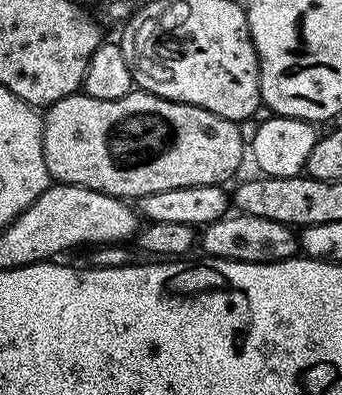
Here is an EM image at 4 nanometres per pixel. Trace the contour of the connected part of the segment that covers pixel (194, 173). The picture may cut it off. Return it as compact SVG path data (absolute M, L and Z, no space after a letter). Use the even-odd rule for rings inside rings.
M81 92L68 96L56 104L48 107L44 114L42 124L42 139L44 140L44 160L48 164L48 172L55 183L68 186L83 186L92 188L96 192L111 194L113 198L123 200L137 200L145 194L152 192L164 192L168 188L188 188L189 186L222 186L242 166L242 153L248 150L247 143L242 142L243 127L237 122L216 116L199 106L193 106L187 102L173 102L167 98L161 98L155 94L145 92L131 92L120 100L96 100L92 96Z

